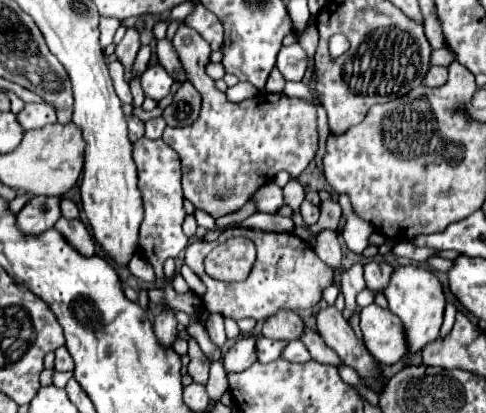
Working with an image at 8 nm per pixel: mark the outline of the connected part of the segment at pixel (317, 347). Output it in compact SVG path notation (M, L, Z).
M307 326L303 328L301 342L307 346L307 350L311 352L313 360L317 360L317 362L321 362L321 364L333 364L333 366L337 366L337 364L341 362L339 356L321 340L321 336L319 336L315 330L307 328Z

